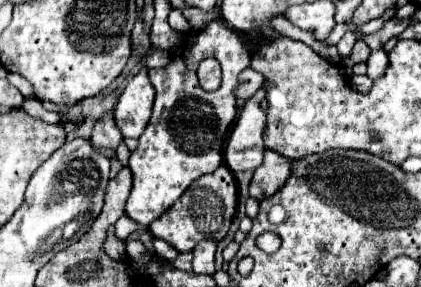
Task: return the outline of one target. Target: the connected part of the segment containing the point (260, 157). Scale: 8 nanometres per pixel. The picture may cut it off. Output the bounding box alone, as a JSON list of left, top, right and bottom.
[224,87,266,173]

